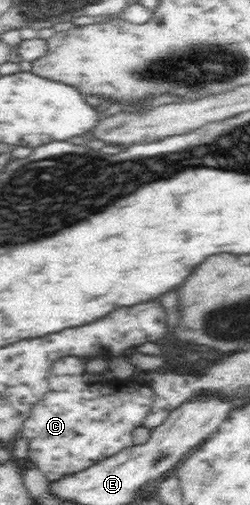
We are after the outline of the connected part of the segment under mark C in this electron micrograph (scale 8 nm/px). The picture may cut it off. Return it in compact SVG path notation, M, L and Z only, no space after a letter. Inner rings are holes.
M80 358L57 360L49 374L51 392L33 408L20 436L27 440L29 458L48 481L59 480L95 466L133 446L131 432L151 413L154 392L147 384L87 384Z

